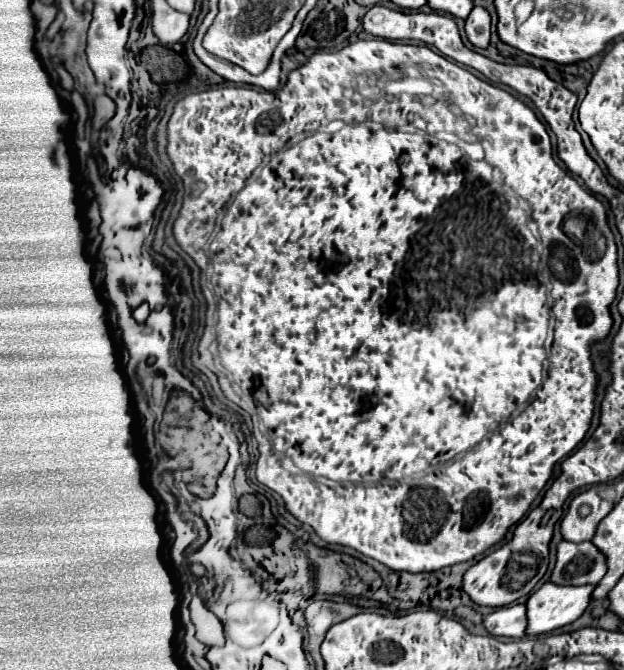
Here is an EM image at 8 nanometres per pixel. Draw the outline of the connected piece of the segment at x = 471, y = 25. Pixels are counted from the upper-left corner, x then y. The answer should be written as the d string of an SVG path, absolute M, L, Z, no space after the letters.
M473 8L467 22L465 22L465 32L467 38L479 46L479 48L487 48L489 40L491 40L491 16L485 8Z

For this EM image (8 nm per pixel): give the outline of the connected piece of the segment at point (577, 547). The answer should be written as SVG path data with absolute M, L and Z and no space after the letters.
M559 542L557 564L551 580L555 584L593 584L597 586L607 572L607 556L593 542Z

